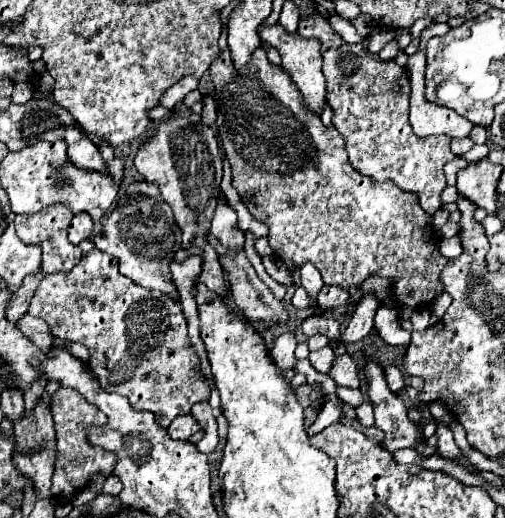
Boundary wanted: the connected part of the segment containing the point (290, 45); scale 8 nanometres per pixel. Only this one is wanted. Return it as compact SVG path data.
M281 25L259 27L259 35L261 35L263 43L273 45L279 51L279 55L281 55L281 67L285 71L289 71L289 75L293 77L297 89L303 95L305 107L311 113L321 115L321 111L325 107L325 79L323 79L323 73L321 73L321 43L317 39L303 39L299 33L289 35L287 31L283 31Z

